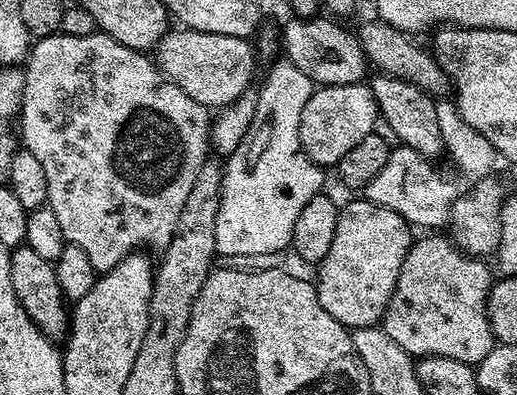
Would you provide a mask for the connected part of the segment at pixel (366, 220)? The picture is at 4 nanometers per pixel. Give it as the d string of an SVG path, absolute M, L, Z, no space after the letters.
M357 197L354 203L340 208L335 229L335 241L327 249L327 257L321 260L315 286L317 296L344 327L376 327L385 318L385 310L395 293L399 281L399 269L411 246L410 224L399 213L383 209L364 197Z

